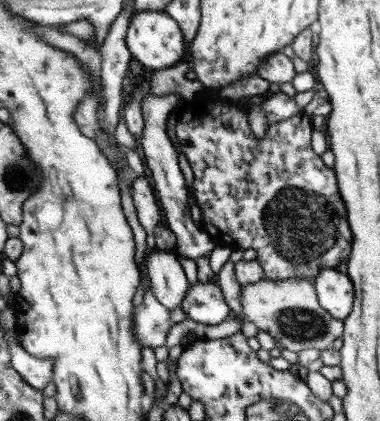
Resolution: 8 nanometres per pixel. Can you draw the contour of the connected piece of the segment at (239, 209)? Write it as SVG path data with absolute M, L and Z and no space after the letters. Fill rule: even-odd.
M207 88L205 93L198 95L191 103L184 102L176 114L173 134L194 171L194 191L196 192L196 200L202 209L203 227L217 243L239 247L242 250L256 250L256 259L265 267L266 279L268 280L294 278L311 278L314 280L325 269L345 267L353 254L355 234L351 228L348 206L339 186L338 171L335 168L328 167L322 156L314 151L312 116L303 112L298 114L298 117L294 116L288 120L271 123L268 135L259 138L251 126L251 118L242 108L238 107L238 102L223 98L217 90Z

